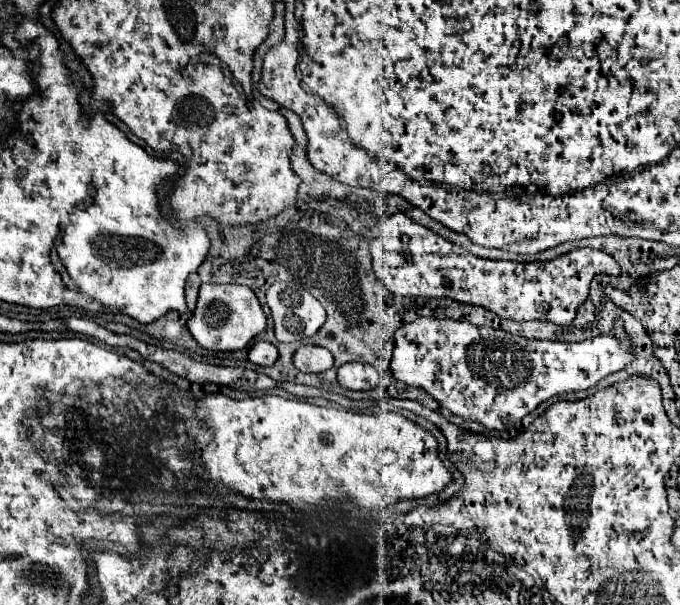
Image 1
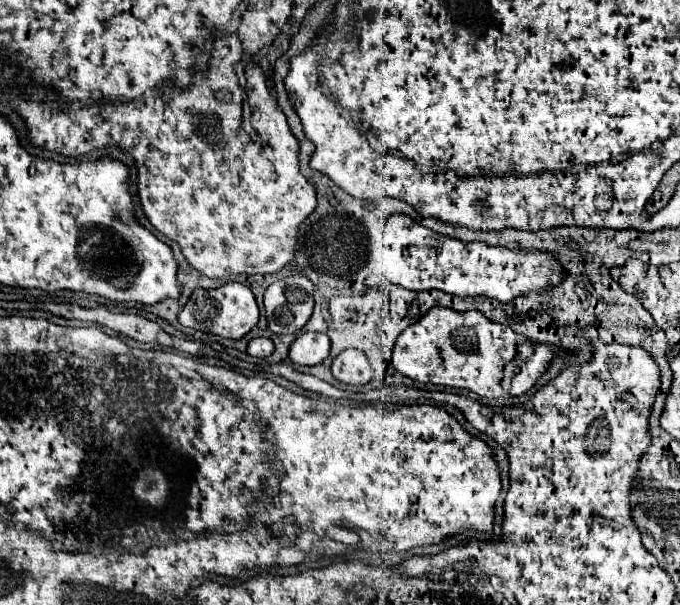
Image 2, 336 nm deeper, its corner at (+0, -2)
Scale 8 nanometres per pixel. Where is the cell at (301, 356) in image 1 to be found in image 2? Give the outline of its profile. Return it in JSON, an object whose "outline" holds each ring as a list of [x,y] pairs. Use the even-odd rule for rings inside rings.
{"outline":[[[301,333],[291,349],[289,359],[295,365],[319,365],[329,355],[329,337],[325,333]]]}

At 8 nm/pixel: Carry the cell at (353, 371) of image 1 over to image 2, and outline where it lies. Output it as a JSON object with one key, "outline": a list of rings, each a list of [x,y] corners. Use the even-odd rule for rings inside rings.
{"outline":[[[345,349],[333,359],[333,377],[349,385],[365,385],[373,377],[369,359],[359,349]]]}

